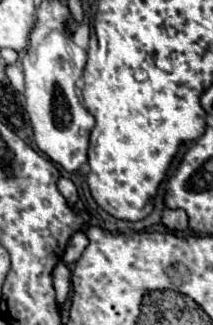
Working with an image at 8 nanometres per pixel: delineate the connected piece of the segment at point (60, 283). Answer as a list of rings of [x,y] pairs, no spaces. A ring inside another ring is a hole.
[[[59,262],[53,270],[53,284],[55,284],[55,290],[57,290],[57,302],[59,306],[63,306],[67,294],[69,294],[69,288],[71,288],[71,272],[67,268],[67,264]]]

